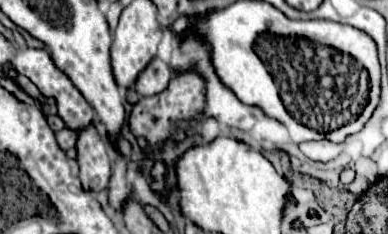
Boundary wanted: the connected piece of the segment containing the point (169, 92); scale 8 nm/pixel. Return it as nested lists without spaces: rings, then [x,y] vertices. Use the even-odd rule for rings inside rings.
[[[177,71],[173,73],[173,79],[169,81],[169,87],[161,91],[161,95],[153,97],[141,97],[131,113],[129,113],[129,131],[135,137],[145,137],[149,145],[157,145],[171,137],[171,125],[179,119],[197,119],[201,115],[201,107],[205,107],[205,83],[201,83],[201,75],[193,75],[193,71]]]

